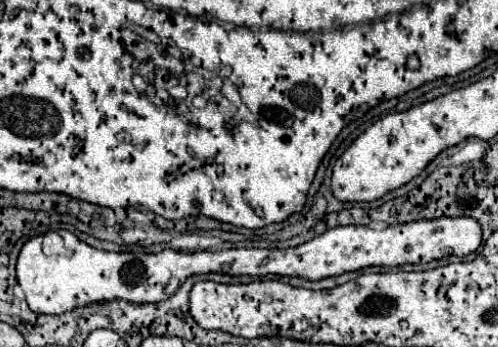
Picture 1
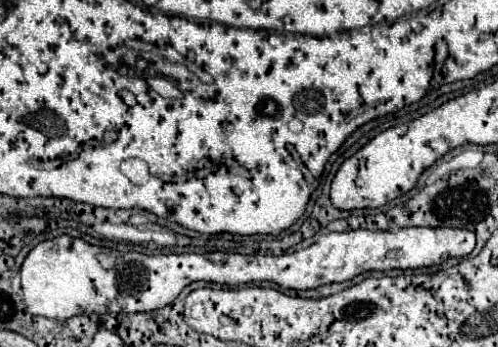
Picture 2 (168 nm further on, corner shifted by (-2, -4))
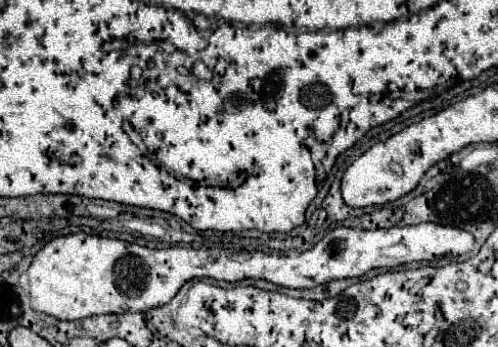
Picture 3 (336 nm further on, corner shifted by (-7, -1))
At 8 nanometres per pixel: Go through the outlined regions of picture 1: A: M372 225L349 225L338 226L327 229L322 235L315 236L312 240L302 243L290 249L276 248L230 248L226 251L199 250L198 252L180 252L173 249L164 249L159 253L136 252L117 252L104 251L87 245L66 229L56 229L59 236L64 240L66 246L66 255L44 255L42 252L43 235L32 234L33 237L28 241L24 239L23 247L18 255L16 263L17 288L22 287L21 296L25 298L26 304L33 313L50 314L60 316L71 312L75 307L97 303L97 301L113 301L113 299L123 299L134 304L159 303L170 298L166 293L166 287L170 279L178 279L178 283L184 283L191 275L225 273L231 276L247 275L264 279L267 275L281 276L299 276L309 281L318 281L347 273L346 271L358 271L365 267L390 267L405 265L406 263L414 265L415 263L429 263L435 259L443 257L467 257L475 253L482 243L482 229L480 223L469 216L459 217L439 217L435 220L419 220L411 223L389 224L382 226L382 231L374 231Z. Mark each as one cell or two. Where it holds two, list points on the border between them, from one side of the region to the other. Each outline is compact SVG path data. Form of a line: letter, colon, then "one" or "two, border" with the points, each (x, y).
A: one

